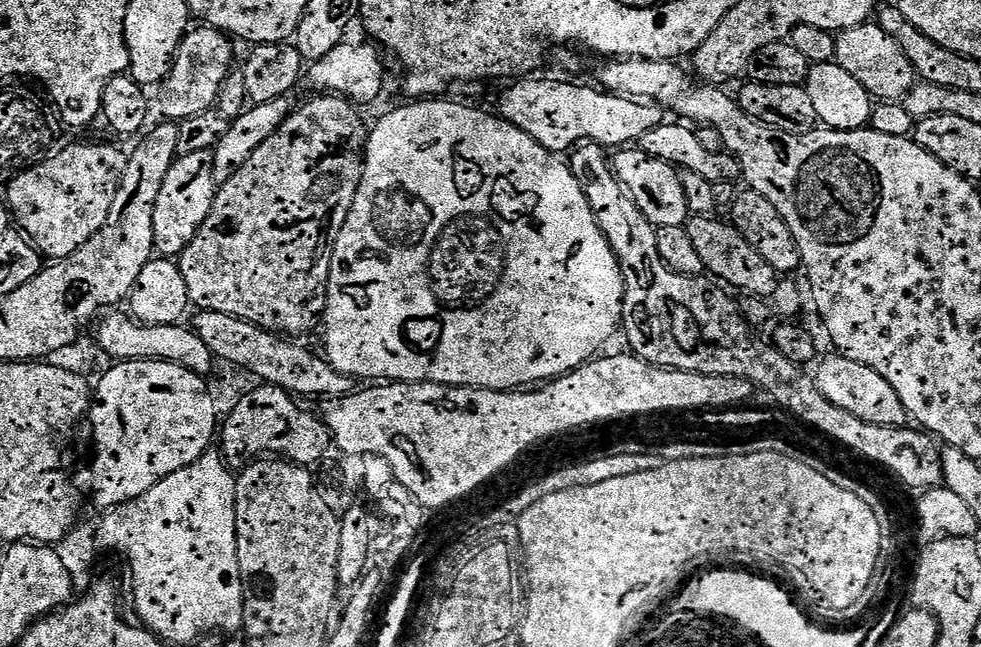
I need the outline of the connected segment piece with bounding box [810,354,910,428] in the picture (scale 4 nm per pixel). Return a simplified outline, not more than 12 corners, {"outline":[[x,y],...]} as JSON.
{"outline":[[839,354],[810,368],[823,397],[874,426],[910,417],[878,370]]}

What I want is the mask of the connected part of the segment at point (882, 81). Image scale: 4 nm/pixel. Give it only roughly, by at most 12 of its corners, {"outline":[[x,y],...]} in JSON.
{"outline":[[875,23],[836,36],[835,63],[876,98],[917,79]]}

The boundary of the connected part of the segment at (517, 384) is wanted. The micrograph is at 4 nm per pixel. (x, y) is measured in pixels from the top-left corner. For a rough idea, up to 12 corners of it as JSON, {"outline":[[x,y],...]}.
{"outline":[[388,112],[332,248],[357,382],[520,390],[624,279],[499,115]]}

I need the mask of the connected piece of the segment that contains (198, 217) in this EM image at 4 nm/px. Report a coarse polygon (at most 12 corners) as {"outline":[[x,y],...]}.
{"outline":[[211,151],[174,161],[154,206],[155,251],[179,258],[217,191]]}

